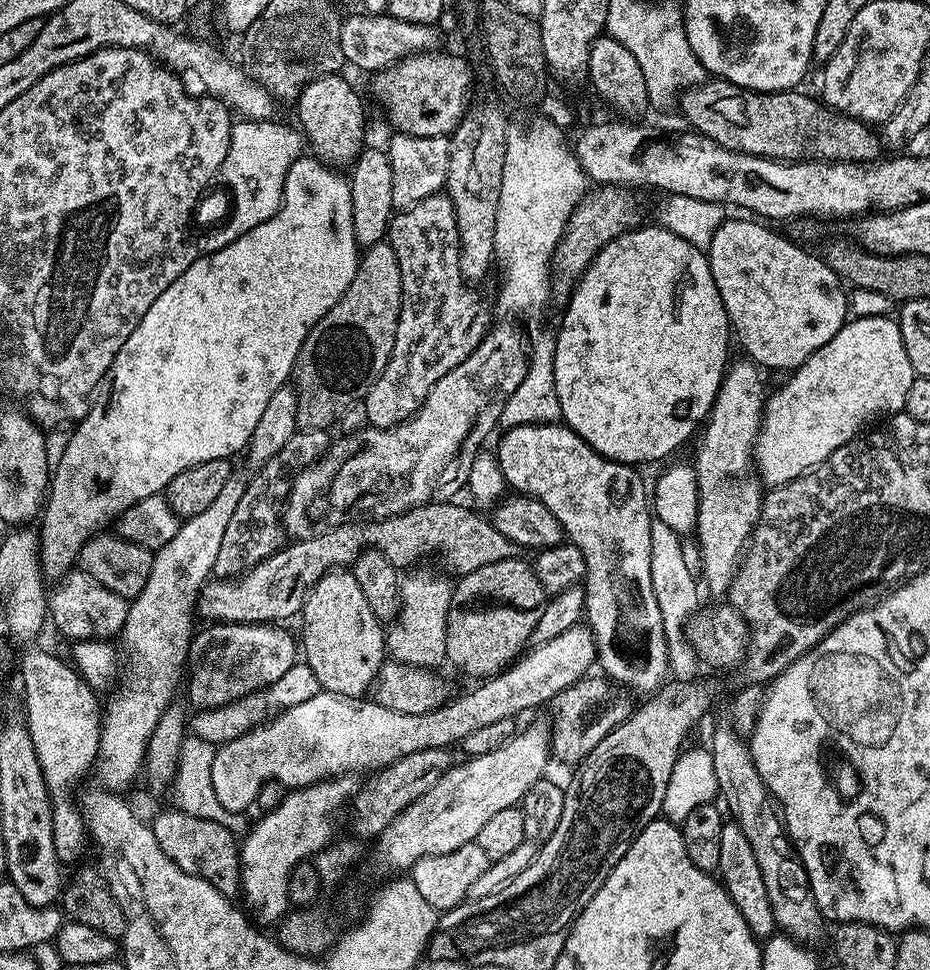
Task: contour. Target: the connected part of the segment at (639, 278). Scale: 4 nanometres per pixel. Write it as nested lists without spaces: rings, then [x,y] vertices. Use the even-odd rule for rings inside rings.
[[[641,226],[614,238],[614,242],[610,242],[593,258],[567,297],[568,309],[564,312],[560,332],[555,333],[554,386],[563,423],[574,429],[598,454],[602,454],[608,460],[617,460],[633,466],[640,466],[644,456],[650,460],[664,460],[671,452],[678,451],[692,435],[693,437],[697,435],[698,429],[707,421],[708,414],[712,411],[712,404],[716,401],[720,384],[724,381],[724,374],[730,363],[728,315],[726,306],[722,306],[718,286],[714,286],[714,274],[710,274],[707,255],[701,249],[690,246],[686,238],[678,238],[678,234],[674,234],[669,228],[655,227]]]

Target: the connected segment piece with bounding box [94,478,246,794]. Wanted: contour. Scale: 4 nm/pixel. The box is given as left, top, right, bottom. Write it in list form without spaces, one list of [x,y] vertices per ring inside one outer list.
[[[233,478],[226,482],[226,486],[222,486],[222,494],[218,494],[218,498],[214,498],[214,502],[210,502],[210,506],[206,506],[206,510],[202,510],[202,514],[197,516],[187,517],[181,523],[180,532],[174,538],[158,549],[152,557],[152,565],[150,566],[150,578],[146,582],[146,586],[142,586],[142,594],[131,597],[128,613],[126,614],[126,622],[124,623],[124,630],[122,633],[122,641],[128,647],[128,656],[126,652],[126,660],[132,663],[132,677],[128,680],[128,689],[125,692],[113,691],[109,698],[108,704],[103,705],[102,708],[102,719],[103,724],[101,726],[101,736],[100,745],[98,746],[96,763],[94,765],[94,772],[100,775],[99,783],[103,787],[107,788],[110,792],[118,792],[121,794],[127,793],[127,788],[131,786],[136,780],[136,775],[141,775],[142,769],[146,764],[146,753],[148,750],[148,739],[150,734],[154,734],[154,726],[158,726],[158,718],[162,718],[162,714],[166,711],[168,707],[173,703],[172,695],[176,692],[176,683],[181,683],[182,677],[186,672],[186,665],[190,660],[190,649],[192,646],[192,637],[194,635],[194,627],[192,628],[192,612],[194,616],[194,609],[197,607],[198,601],[200,599],[200,592],[204,588],[204,585],[209,583],[210,577],[215,573],[215,562],[218,558],[218,552],[222,550],[222,538],[226,535],[226,526],[230,526],[230,518],[234,518],[234,512],[238,510],[238,504],[241,498],[244,496],[246,491],[245,481],[240,481],[239,478]]]

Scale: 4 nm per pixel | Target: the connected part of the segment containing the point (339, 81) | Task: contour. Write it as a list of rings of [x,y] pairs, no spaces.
[[[337,74],[311,80],[304,87],[298,101],[301,124],[299,124],[299,127],[302,129],[311,151],[329,166],[341,166],[340,164],[351,166],[355,164],[357,158],[360,157],[360,153],[366,147],[366,141],[364,141],[364,104],[360,101],[360,96],[356,93],[355,86],[350,81],[343,80],[342,77],[343,75]]]

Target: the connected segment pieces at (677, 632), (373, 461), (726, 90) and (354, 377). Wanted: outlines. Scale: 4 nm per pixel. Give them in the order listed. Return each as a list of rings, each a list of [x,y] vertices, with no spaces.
[[[653,519],[650,526],[650,582],[654,582],[654,598],[658,598],[658,610],[662,610],[662,626],[664,627],[664,633],[668,635],[668,666],[671,675],[675,677],[677,681],[688,682],[693,679],[692,676],[696,672],[698,667],[698,661],[696,658],[696,652],[690,645],[688,645],[686,636],[685,625],[691,621],[692,617],[696,615],[698,611],[698,605],[696,605],[696,584],[698,588],[698,580],[695,575],[692,574],[686,561],[682,556],[684,540],[681,533],[675,532],[670,526],[666,526],[666,522]]]
[[[500,324],[489,327],[488,333],[485,334],[484,340],[478,347],[471,352],[462,362],[450,370],[449,374],[443,375],[442,378],[431,388],[430,394],[424,399],[423,406],[417,410],[411,419],[400,424],[396,424],[392,429],[373,428],[366,426],[352,433],[347,433],[344,439],[336,441],[329,447],[327,455],[316,461],[307,468],[306,471],[300,472],[293,481],[289,489],[289,496],[282,512],[282,523],[289,537],[296,540],[309,540],[320,534],[324,534],[330,529],[336,529],[340,525],[351,523],[360,512],[368,513],[378,518],[385,516],[397,516],[399,513],[408,512],[410,509],[420,507],[421,504],[427,503],[447,503],[453,501],[460,490],[461,492],[467,487],[470,476],[470,469],[473,466],[474,458],[485,445],[486,438],[493,432],[494,428],[498,428],[502,410],[506,406],[506,402],[510,398],[510,394],[514,394],[514,390],[518,390],[518,386],[522,386],[522,378],[526,378],[528,373],[528,361],[530,359],[530,344],[524,336],[512,324]]]
[[[708,78],[704,83],[696,84],[680,95],[678,109],[680,108],[681,114],[688,119],[687,127],[691,131],[699,132],[701,136],[718,142],[718,146],[726,146],[730,150],[751,156],[764,156],[767,160],[847,160],[853,164],[863,164],[875,161],[881,155],[881,137],[877,133],[875,136],[872,133],[875,131],[869,125],[863,120],[855,120],[853,116],[839,115],[821,103],[817,97],[816,100],[807,96],[804,90],[751,92],[742,86],[734,86],[728,80]]]
[[[388,242],[365,247],[354,282],[310,330],[296,359],[294,387],[300,397],[299,423],[304,428],[331,429],[331,424],[340,422],[352,404],[363,401],[392,357],[403,309],[398,254]]]

